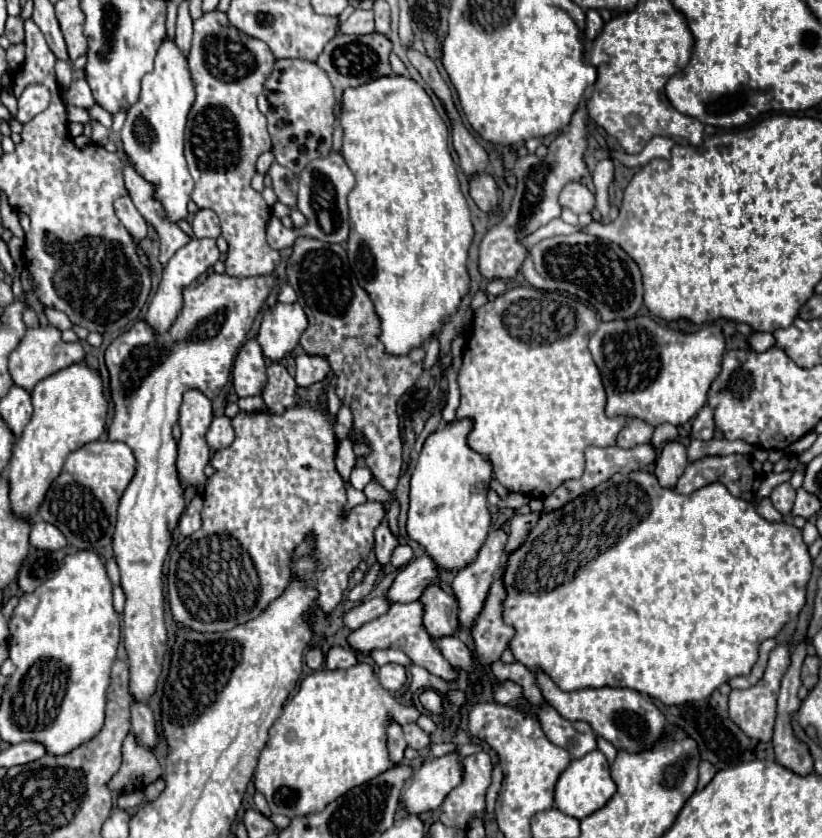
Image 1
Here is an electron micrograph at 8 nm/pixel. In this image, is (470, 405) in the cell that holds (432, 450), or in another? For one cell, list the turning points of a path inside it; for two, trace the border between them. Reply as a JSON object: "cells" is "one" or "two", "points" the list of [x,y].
{"cells":"two","points":[[456,420],[470,419],[472,421],[472,429],[467,437],[467,443],[473,451],[480,453],[490,460],[493,478]]}

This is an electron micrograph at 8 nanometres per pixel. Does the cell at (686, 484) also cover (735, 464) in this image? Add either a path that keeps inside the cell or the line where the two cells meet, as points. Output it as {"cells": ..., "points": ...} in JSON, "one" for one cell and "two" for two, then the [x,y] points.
{"cells":"one","points":[[696,467]]}

